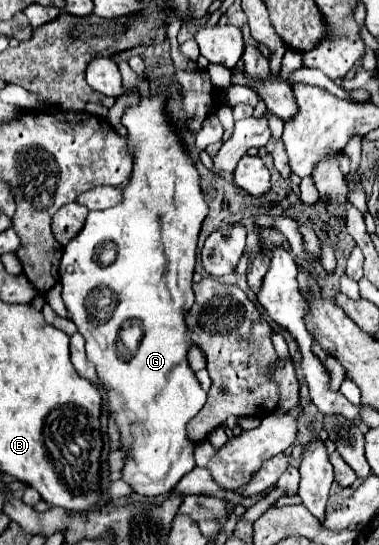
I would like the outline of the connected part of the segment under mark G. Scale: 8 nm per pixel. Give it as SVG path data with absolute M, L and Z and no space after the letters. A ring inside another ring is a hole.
M156 93L150 97L142 97L138 107L126 109L124 117L122 117L122 125L128 129L128 145L130 151L134 153L134 171L132 177L128 181L128 185L122 189L124 201L118 203L112 209L104 209L104 211L90 211L84 229L64 247L64 255L60 261L60 283L62 283L62 299L66 303L68 315L74 321L74 325L78 327L78 331L84 335L86 339L86 359L96 367L98 379L106 391L108 397L108 413L110 417L114 417L118 431L120 431L120 451L126 455L124 457L124 467L122 467L122 481L128 483L134 493L138 495L162 495L168 493L170 489L174 489L174 485L188 473L194 469L194 449L196 445L188 439L186 435L186 423L204 407L208 393L198 385L196 373L190 369L188 363L188 351L192 347L190 341L190 331L186 329L186 309L190 309L190 305L194 305L194 293L192 293L192 275L194 275L194 263L196 263L196 243L198 243L198 233L200 233L200 225L204 221L204 217L208 215L208 203L200 191L200 181L198 181L198 171L194 167L194 161L188 157L188 153L182 149L180 139L176 137L176 129L172 127L170 119L164 115L164 99L166 93ZM108 243L116 243L116 257L114 261L110 259L110 255L104 251ZM130 321L138 321L142 327L142 339L136 347L136 351L130 351L124 347L120 333L122 329L130 323Z

